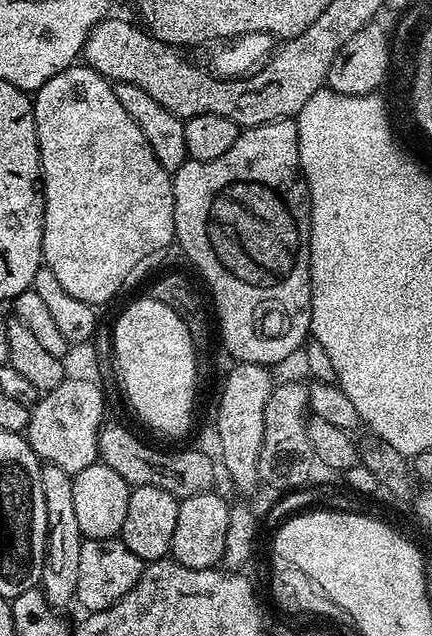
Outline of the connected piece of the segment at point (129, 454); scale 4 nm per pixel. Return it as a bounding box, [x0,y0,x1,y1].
[97,422,213,497]

